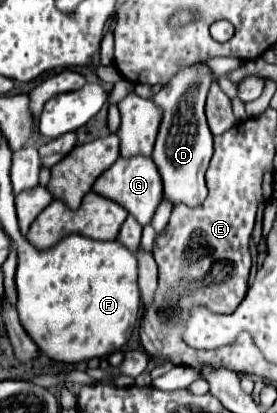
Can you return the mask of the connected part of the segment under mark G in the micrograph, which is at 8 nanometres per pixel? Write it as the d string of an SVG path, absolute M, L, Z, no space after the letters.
M133 156L129 160L117 158L117 162L109 170L105 170L105 174L101 174L101 178L97 178L97 182L93 184L93 192L117 202L127 212L131 212L131 216L141 226L145 226L151 222L151 218L163 198L163 182L161 182L159 170L151 158L145 158L145 156Z

